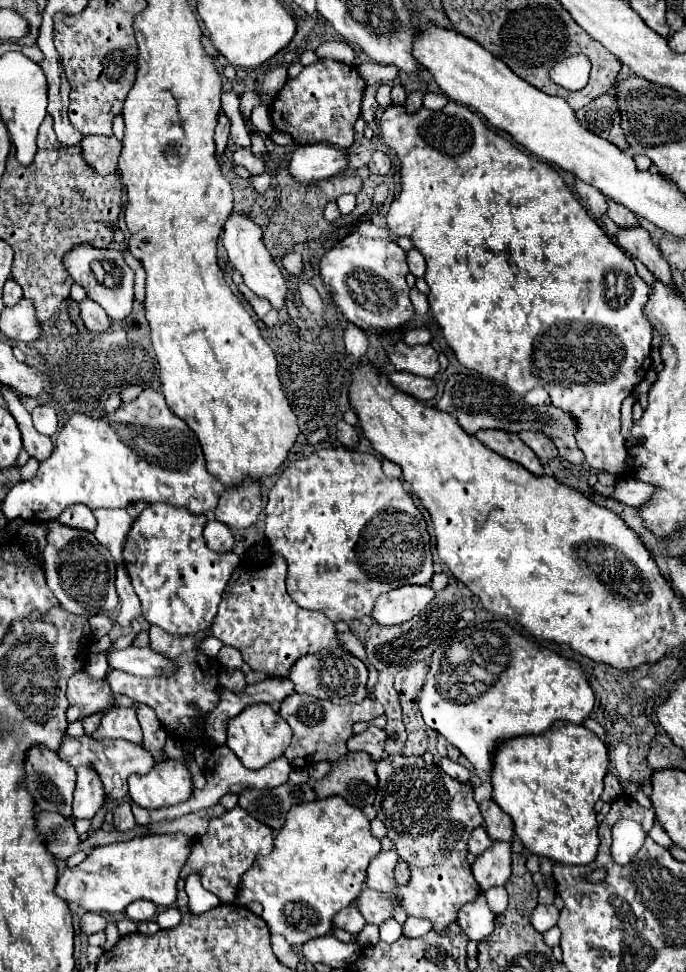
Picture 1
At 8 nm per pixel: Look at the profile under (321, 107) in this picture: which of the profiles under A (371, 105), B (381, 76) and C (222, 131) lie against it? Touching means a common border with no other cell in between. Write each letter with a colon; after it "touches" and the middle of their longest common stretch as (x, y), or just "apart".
A: touches (361, 101)
B: touches (362, 76)
C: apart

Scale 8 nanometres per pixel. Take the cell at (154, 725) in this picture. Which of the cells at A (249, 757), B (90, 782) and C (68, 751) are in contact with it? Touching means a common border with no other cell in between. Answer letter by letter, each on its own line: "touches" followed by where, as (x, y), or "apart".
A: apart
B: apart
C: touches (149, 752)

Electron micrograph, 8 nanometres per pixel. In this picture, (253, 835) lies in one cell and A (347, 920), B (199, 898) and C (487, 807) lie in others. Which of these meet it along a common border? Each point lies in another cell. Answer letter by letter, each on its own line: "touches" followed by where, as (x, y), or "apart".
A: apart
B: touches (206, 888)
C: apart

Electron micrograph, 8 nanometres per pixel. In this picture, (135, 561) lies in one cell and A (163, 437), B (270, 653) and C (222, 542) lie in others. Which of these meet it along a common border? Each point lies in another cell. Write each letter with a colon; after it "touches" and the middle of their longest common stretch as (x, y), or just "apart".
A: touches (177, 507)
B: touches (222, 595)
C: touches (207, 543)

